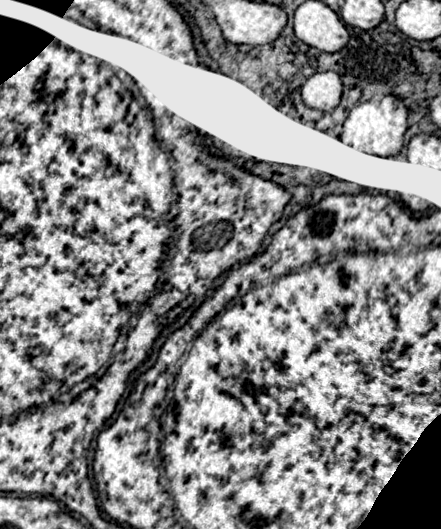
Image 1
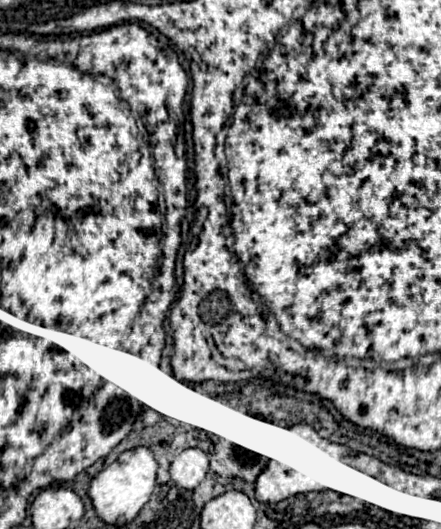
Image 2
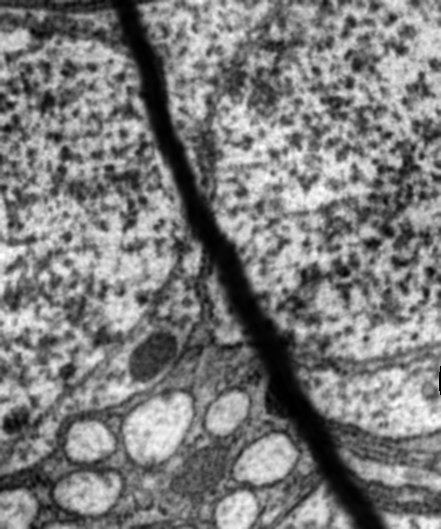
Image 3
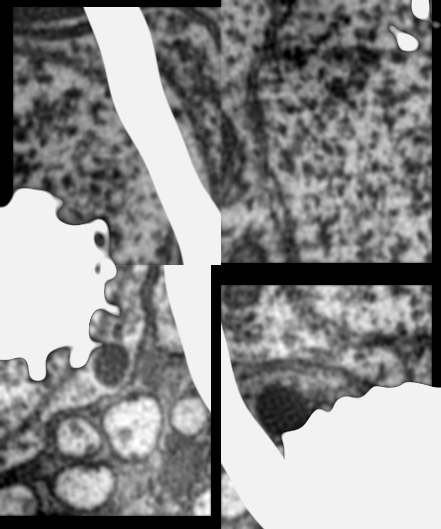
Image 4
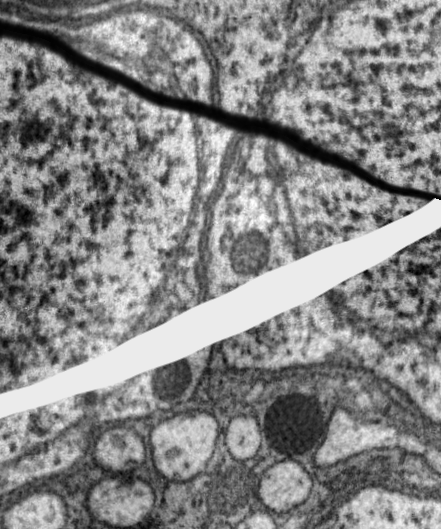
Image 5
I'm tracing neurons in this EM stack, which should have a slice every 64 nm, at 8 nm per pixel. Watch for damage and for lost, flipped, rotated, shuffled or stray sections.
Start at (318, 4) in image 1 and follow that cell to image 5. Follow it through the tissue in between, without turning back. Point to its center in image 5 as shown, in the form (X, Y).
(287, 485)

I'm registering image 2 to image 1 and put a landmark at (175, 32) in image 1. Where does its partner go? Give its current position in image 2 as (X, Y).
(351, 411)

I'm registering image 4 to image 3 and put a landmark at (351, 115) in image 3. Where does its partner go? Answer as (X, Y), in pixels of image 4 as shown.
(375, 85)

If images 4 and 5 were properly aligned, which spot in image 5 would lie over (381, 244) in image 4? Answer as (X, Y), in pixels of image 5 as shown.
(405, 272)

